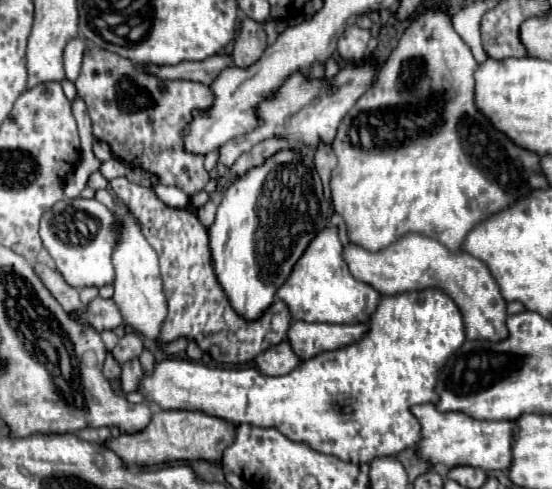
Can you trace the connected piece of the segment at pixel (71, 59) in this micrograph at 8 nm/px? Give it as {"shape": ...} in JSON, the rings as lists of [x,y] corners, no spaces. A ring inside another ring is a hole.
{"shape":[[[79,37],[71,39],[63,51],[63,63],[65,67],[69,69],[69,79],[75,81],[79,77],[79,71],[81,71],[81,61],[83,61],[83,55],[85,55],[85,49],[87,49],[87,43]]]}

